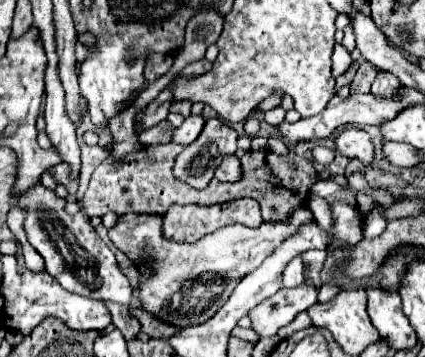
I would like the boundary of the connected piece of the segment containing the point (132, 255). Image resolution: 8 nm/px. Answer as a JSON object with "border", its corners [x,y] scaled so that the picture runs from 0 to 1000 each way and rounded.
{"border":[[[699,583],[675,627],[619,622],[609,639],[581,639],[567,627],[525,633],[454,683],[388,672],[379,616],[379,599],[299,594],[280,605],[280,622],[256,644],[256,672],[327,745],[332,863],[426,924],[492,896],[529,852],[548,807],[581,773],[581,762],[614,745],[614,734],[642,711],[661,672],[699,650],[708,627],[732,622],[736,599],[727,583]]]}

